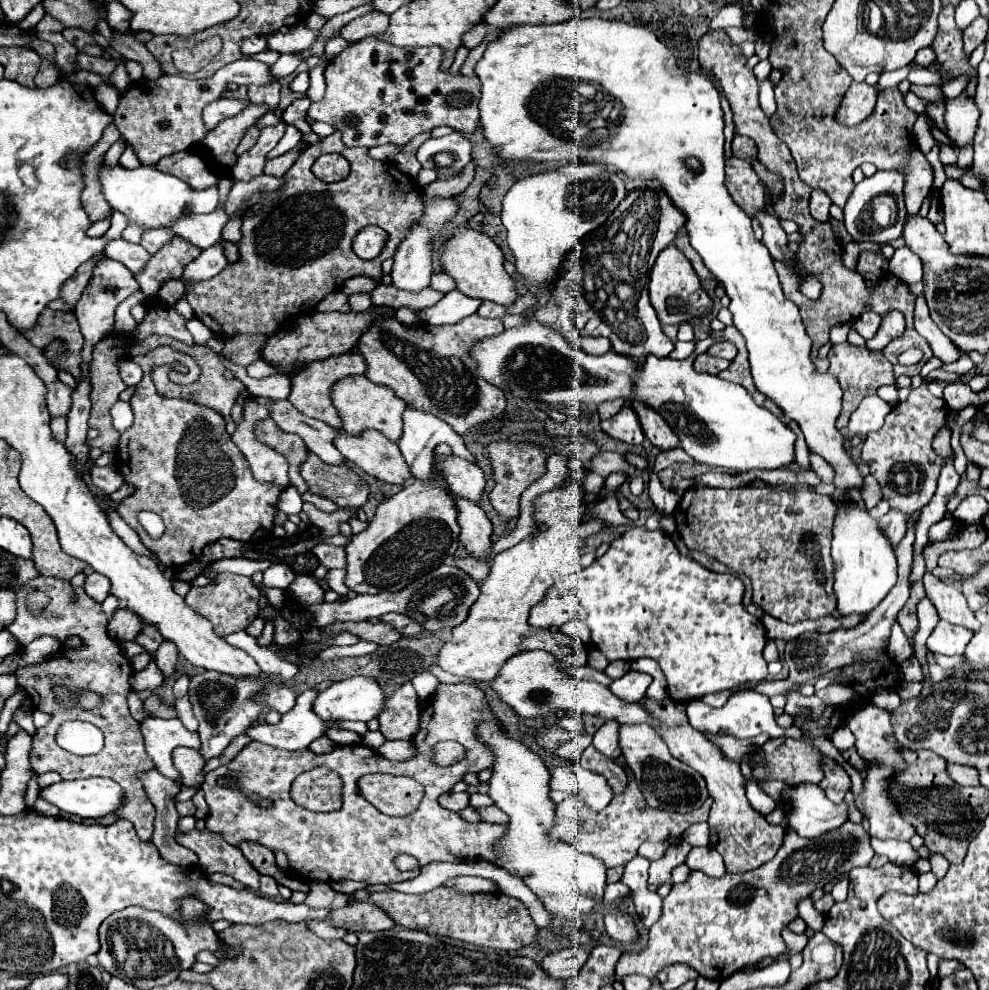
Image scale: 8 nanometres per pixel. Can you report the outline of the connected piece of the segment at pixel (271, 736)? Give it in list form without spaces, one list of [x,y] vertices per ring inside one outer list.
[[[310,688],[302,692],[296,698],[296,704],[292,710],[288,710],[282,720],[276,726],[270,724],[258,724],[254,728],[248,728],[248,736],[252,740],[284,748],[284,750],[302,750],[308,748],[310,742],[326,736],[326,732],[336,724],[328,720],[320,720],[316,712],[312,712],[312,700],[320,692]]]

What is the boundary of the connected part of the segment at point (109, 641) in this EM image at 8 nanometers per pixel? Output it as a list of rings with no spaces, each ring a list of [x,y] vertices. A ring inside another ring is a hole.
[[[38,576],[36,580],[32,580],[28,584],[28,588],[44,592],[50,598],[50,602],[40,612],[40,616],[32,616],[32,610],[28,608],[26,588],[16,590],[16,620],[8,628],[8,632],[14,634],[20,644],[30,644],[36,636],[42,636],[42,634],[56,636],[60,642],[64,642],[68,636],[80,636],[84,640],[82,648],[60,650],[58,654],[54,654],[52,658],[48,658],[48,660],[44,660],[44,662],[40,662],[36,666],[26,666],[26,668],[16,670],[18,684],[26,690],[26,694],[34,702],[36,710],[48,712],[48,714],[54,716],[34,736],[30,762],[32,762],[32,766],[34,766],[34,770],[38,774],[48,772],[48,770],[56,770],[64,780],[90,778],[90,776],[106,776],[106,778],[116,780],[126,792],[126,804],[118,812],[118,816],[130,820],[136,826],[136,832],[140,834],[142,840],[150,840],[152,838],[152,824],[154,824],[156,808],[148,800],[148,794],[146,794],[146,790],[144,790],[144,786],[142,786],[142,782],[138,778],[138,772],[146,772],[154,764],[152,764],[150,756],[144,750],[144,736],[140,732],[140,726],[130,716],[127,694],[130,692],[128,678],[132,674],[132,666],[126,660],[126,656],[122,654],[120,644],[114,638],[110,638],[108,632],[106,632],[108,616],[102,612],[102,604],[92,600],[82,588],[76,590],[76,600],[72,600],[70,582],[50,578],[50,576]],[[56,686],[68,686],[68,690],[72,688],[74,692],[76,690],[90,690],[100,694],[100,696],[106,696],[108,700],[104,700],[102,704],[98,704],[98,707],[93,710],[81,710],[79,708],[66,710],[66,708],[60,708],[60,704],[56,700],[56,694],[54,694]],[[66,720],[90,722],[96,728],[100,728],[102,734],[104,734],[104,748],[94,756],[76,756],[76,754],[60,748],[56,744],[56,734],[54,732],[58,732],[58,728]]]

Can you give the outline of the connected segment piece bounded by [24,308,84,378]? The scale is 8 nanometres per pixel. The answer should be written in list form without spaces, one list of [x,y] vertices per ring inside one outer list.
[[[46,308],[40,314],[40,320],[36,322],[36,328],[30,328],[28,332],[24,332],[26,338],[44,352],[44,348],[54,340],[54,338],[62,338],[66,340],[68,346],[68,358],[66,360],[58,360],[56,368],[64,368],[68,372],[72,372],[74,378],[80,376],[80,348],[84,344],[84,336],[78,328],[76,316],[74,314],[66,314],[66,312],[58,312],[58,310],[50,310]]]

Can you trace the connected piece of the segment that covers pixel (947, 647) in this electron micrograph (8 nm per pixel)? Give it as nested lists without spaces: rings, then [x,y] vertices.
[[[940,620],[938,626],[936,626],[936,630],[932,632],[932,636],[928,638],[928,648],[932,652],[944,654],[944,656],[964,654],[964,648],[970,642],[970,638],[972,638],[970,630]]]

